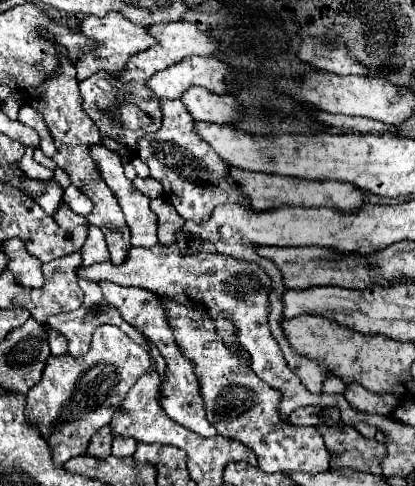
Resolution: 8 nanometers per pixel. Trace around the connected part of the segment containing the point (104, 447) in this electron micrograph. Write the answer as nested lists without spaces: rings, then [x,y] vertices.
[[[106,425],[92,437],[92,441],[88,445],[88,453],[94,457],[108,457],[112,453],[112,439],[114,439],[112,429],[110,429],[110,425]]]

